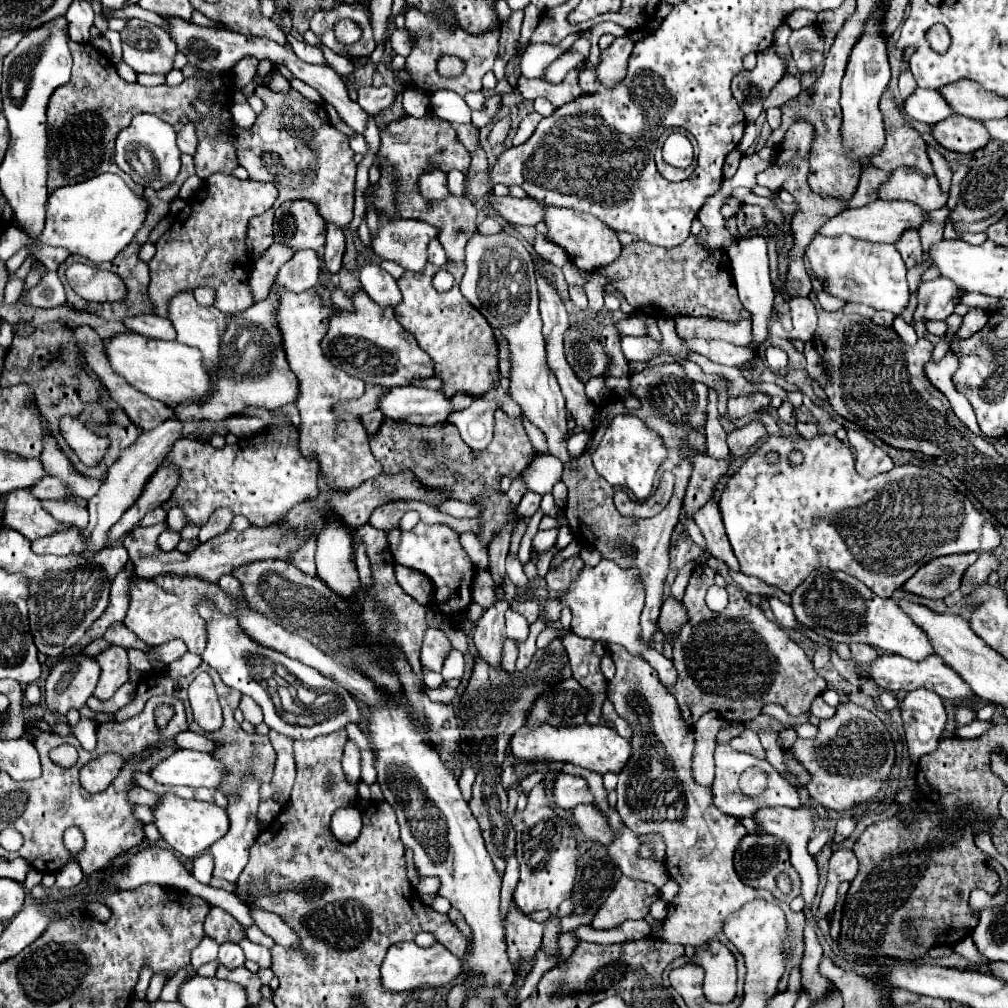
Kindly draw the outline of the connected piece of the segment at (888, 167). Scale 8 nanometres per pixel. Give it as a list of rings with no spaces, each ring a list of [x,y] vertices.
[[[891,91],[883,95],[881,111],[885,119],[887,143],[873,165],[883,171],[895,171],[897,167],[915,167],[925,175],[933,175],[933,167],[925,151],[925,141],[903,119],[901,105],[895,101]]]

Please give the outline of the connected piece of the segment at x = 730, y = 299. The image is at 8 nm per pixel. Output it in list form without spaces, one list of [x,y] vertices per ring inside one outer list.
[[[689,237],[683,245],[673,249],[653,247],[643,241],[625,245],[619,259],[603,269],[599,269],[611,279],[611,285],[623,293],[623,297],[633,305],[635,311],[641,311],[651,317],[677,317],[677,315],[693,315],[693,317],[717,317],[723,321],[739,321],[749,319],[749,311],[741,305],[737,297],[737,289],[733,285],[731,269],[729,269],[729,257],[725,251],[717,249],[703,249],[697,245],[697,237]]]

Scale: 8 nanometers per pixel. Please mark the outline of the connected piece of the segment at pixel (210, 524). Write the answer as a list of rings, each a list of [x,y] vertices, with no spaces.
[[[217,509],[217,511],[209,517],[209,521],[201,527],[199,541],[205,543],[205,541],[209,541],[211,537],[227,531],[227,527],[231,525],[231,519],[233,519],[233,513],[231,513],[229,509]]]

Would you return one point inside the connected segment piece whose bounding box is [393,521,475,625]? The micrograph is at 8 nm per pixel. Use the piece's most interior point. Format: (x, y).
(434, 550)

